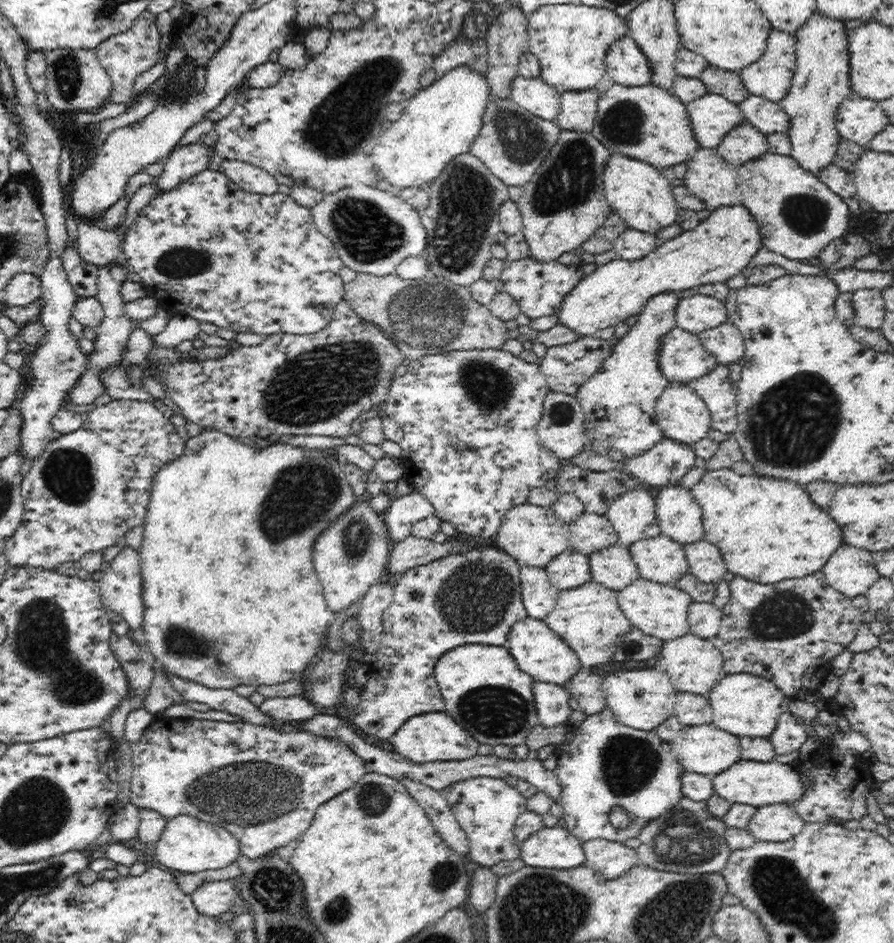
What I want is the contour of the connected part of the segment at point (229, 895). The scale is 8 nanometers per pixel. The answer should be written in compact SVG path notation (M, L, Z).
M237 877L194 885L194 891L190 894L194 909L208 917L218 917L227 912L234 905L234 898L238 896L236 886L238 880Z

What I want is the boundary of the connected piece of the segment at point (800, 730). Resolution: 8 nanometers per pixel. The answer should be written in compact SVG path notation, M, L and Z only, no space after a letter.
M786 711L780 716L776 729L768 739L776 754L790 754L798 750L808 738L808 729L808 726L800 724L796 717Z

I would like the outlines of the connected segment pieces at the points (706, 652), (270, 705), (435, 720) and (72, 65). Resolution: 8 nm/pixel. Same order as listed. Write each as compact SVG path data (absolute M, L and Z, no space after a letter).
M690 632L680 638L663 641L655 668L669 676L677 692L706 695L721 680L723 665L723 655L711 639Z
M305 695L269 698L260 705L259 709L278 722L304 722L317 716L316 705Z
M443 711L410 718L388 739L388 742L392 744L394 752L417 763L466 760L478 755L480 746L471 734L462 730L462 726Z
M65 48L44 53L47 60L45 93L55 110L71 114L73 111L95 111L106 104L112 81L99 63L94 49Z

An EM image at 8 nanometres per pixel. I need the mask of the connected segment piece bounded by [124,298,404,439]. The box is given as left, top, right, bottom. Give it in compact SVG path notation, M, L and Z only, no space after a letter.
M345 298L338 302L333 311L333 318L330 322L318 332L314 334L286 334L276 333L268 335L262 341L262 344L256 346L244 346L230 351L223 357L216 359L206 360L179 360L175 363L161 363L152 362L149 358L146 360L146 364L143 367L137 364L130 364L125 366L124 373L130 381L132 387L136 389L144 389L144 373L149 371L149 375L156 381L166 386L166 395L176 402L177 406L182 409L182 414L187 420L192 421L198 426L203 426L205 429L222 432L230 435L231 437L247 437L250 439L256 438L279 438L282 434L290 436L293 434L308 434L308 436L333 436L334 438L346 438L353 434L352 422L358 417L360 418L364 412L368 412L370 409L380 408L388 396L389 386L394 378L394 370L402 364L404 356L401 350L389 339L387 334L382 330L381 326L374 324L373 322L362 321L355 314L350 304Z

